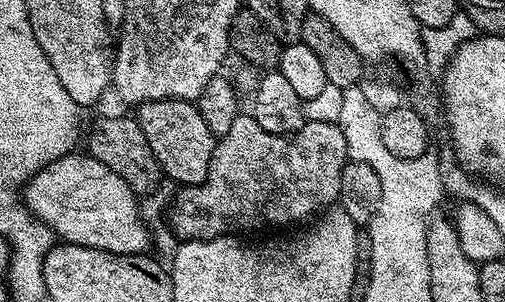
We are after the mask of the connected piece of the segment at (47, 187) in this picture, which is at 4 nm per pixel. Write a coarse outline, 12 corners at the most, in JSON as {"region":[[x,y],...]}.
{"region":[[87,151],[23,186],[67,244],[144,253],[138,194]]}

